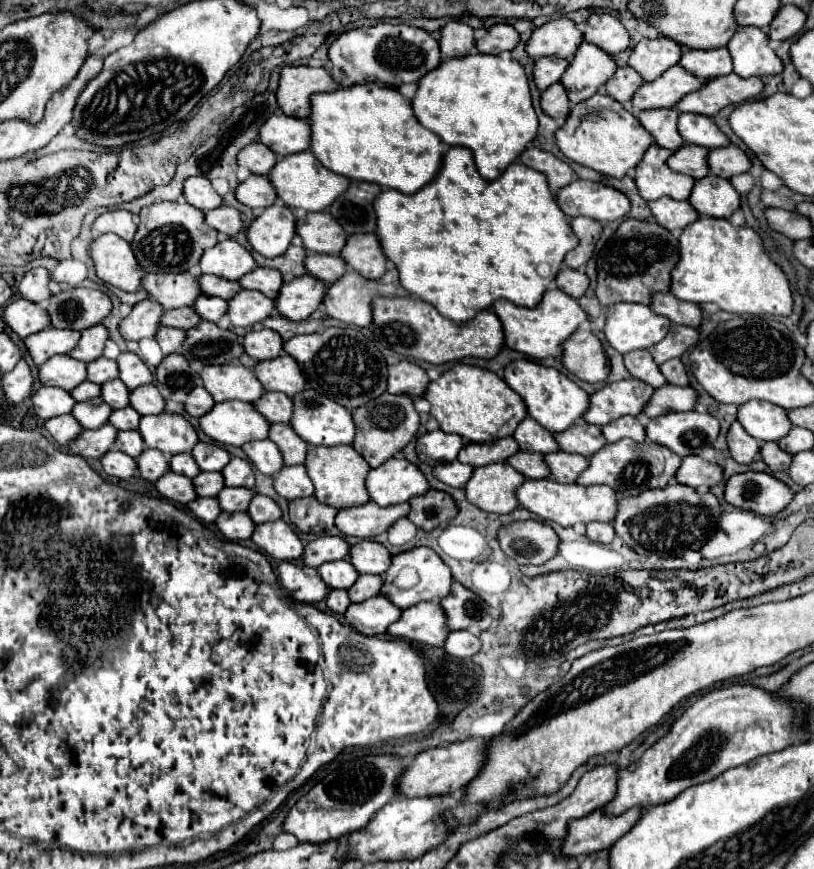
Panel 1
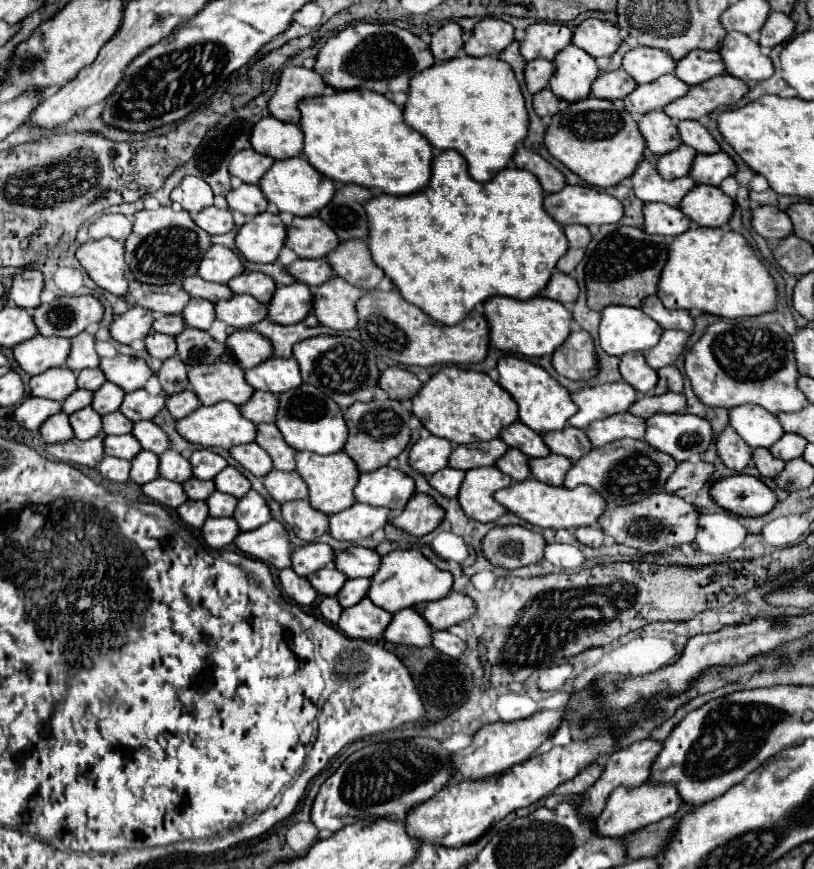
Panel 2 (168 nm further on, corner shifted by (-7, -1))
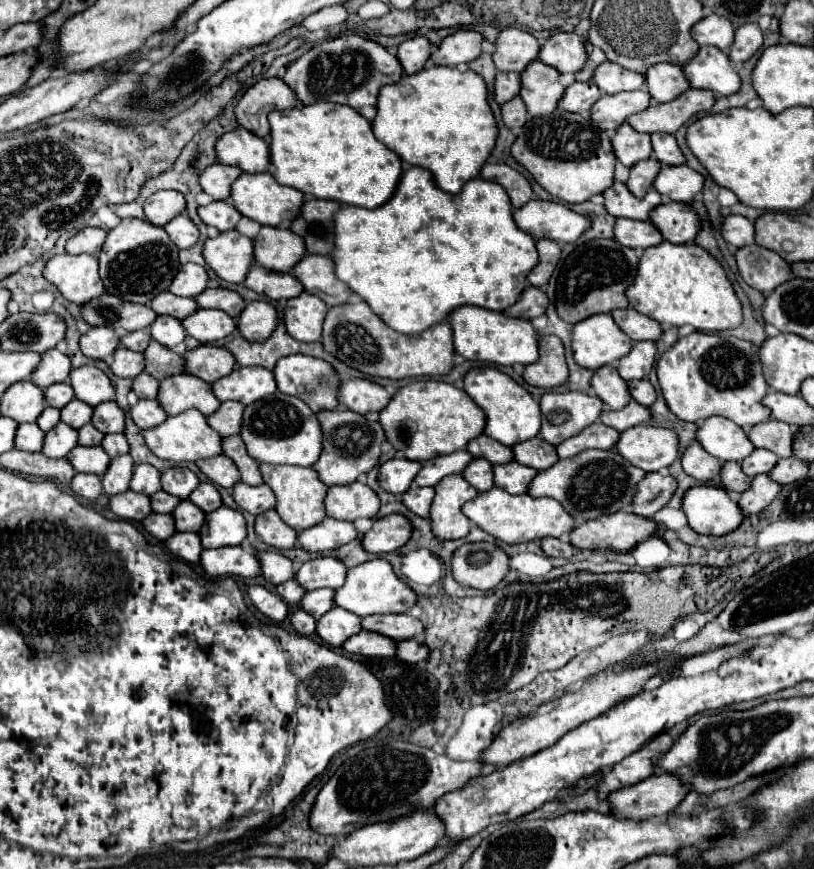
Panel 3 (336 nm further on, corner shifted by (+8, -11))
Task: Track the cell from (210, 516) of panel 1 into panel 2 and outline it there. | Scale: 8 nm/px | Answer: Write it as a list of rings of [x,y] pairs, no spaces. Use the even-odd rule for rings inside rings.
[[[186,501],[184,505],[180,505],[176,509],[176,513],[180,515],[180,519],[194,527],[194,529],[200,529],[200,525],[206,521],[208,517],[208,507],[204,505],[204,501]]]

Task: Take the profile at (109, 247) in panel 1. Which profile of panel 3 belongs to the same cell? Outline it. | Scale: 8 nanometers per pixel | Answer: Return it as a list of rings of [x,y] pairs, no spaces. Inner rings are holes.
[[[89,253],[55,255],[47,261],[43,275],[61,291],[67,301],[79,305],[89,303],[89,299],[105,293],[99,277],[97,257]]]

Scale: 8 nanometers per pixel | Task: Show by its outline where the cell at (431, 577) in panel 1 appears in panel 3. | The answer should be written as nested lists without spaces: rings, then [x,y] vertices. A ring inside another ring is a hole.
[[[373,559],[367,563],[361,563],[347,573],[347,581],[341,589],[335,591],[335,605],[365,617],[365,615],[387,615],[387,613],[405,613],[411,607],[417,605],[417,593],[395,575],[393,565],[385,559]]]

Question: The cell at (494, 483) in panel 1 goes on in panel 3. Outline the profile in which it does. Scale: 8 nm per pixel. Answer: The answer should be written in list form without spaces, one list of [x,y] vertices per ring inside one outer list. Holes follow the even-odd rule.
[[[449,475],[441,483],[437,483],[429,515],[433,533],[439,539],[465,537],[471,531],[471,523],[469,519],[465,519],[465,515],[461,515],[461,507],[477,495],[477,489],[465,483],[463,475]]]

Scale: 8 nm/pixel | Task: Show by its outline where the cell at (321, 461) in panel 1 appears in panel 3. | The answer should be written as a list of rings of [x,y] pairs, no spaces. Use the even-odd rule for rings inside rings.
[[[263,463],[261,473],[263,473],[265,483],[277,495],[277,507],[275,507],[277,513],[297,533],[305,531],[309,527],[315,527],[317,523],[321,523],[321,519],[327,517],[325,515],[325,491],[329,487],[325,483],[321,483],[321,479],[313,467],[273,467],[273,465]]]

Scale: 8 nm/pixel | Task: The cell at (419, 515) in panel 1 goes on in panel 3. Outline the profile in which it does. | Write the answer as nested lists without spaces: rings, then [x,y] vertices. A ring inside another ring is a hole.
[[[387,515],[383,519],[375,519],[373,529],[365,533],[363,537],[363,547],[371,553],[385,553],[385,551],[395,551],[401,549],[413,531],[413,525],[405,515]]]

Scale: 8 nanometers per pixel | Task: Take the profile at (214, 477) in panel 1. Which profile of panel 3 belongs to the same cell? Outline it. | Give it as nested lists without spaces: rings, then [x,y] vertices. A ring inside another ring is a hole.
[[[157,491],[155,495],[151,495],[151,505],[153,511],[157,513],[173,513],[173,507],[177,507],[177,503],[181,503],[183,499],[177,499],[175,495],[167,495],[165,491]]]

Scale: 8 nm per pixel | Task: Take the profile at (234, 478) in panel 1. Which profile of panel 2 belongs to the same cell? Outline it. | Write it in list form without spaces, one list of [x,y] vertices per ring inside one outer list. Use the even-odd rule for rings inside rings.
[[[226,467],[224,471],[220,471],[220,473],[214,477],[214,485],[216,485],[216,491],[234,495],[236,499],[244,497],[244,495],[250,491],[248,479],[246,479],[238,469],[234,469],[234,467]]]

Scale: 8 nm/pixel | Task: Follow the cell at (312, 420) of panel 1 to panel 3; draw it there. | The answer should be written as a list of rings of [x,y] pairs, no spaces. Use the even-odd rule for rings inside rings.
[[[279,391],[245,407],[243,427],[239,435],[243,437],[253,459],[271,465],[311,467],[319,459],[323,447],[323,431],[317,415],[309,411],[309,405],[299,397],[291,397]]]

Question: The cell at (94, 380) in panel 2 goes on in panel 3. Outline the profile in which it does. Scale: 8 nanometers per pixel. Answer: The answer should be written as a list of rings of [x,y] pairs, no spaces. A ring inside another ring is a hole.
[[[55,383],[53,387],[45,389],[45,401],[57,409],[65,407],[73,397],[73,387],[69,387],[69,383]]]

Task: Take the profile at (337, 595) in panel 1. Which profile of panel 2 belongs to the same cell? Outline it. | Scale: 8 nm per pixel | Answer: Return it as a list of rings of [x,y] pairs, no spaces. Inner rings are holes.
[[[324,597],[320,601],[320,613],[322,617],[328,621],[328,623],[336,623],[340,619],[340,613],[342,613],[342,607],[340,603],[336,601],[336,597]]]

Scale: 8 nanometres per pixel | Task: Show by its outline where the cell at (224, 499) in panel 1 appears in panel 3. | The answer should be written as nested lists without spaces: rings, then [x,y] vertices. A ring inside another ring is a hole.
[[[189,499],[181,501],[173,511],[177,531],[199,531],[201,523],[205,523],[205,513],[193,505]]]

